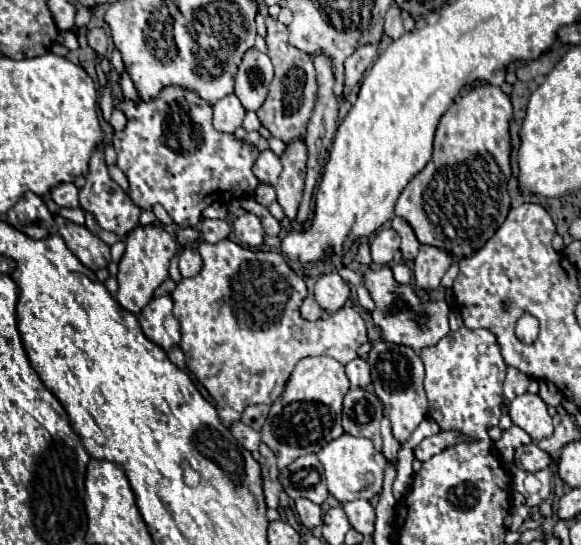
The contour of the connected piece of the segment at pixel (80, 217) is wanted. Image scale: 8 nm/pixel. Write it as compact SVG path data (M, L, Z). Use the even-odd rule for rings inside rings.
M61 208L59 214L66 220L85 226L85 214L82 208Z

